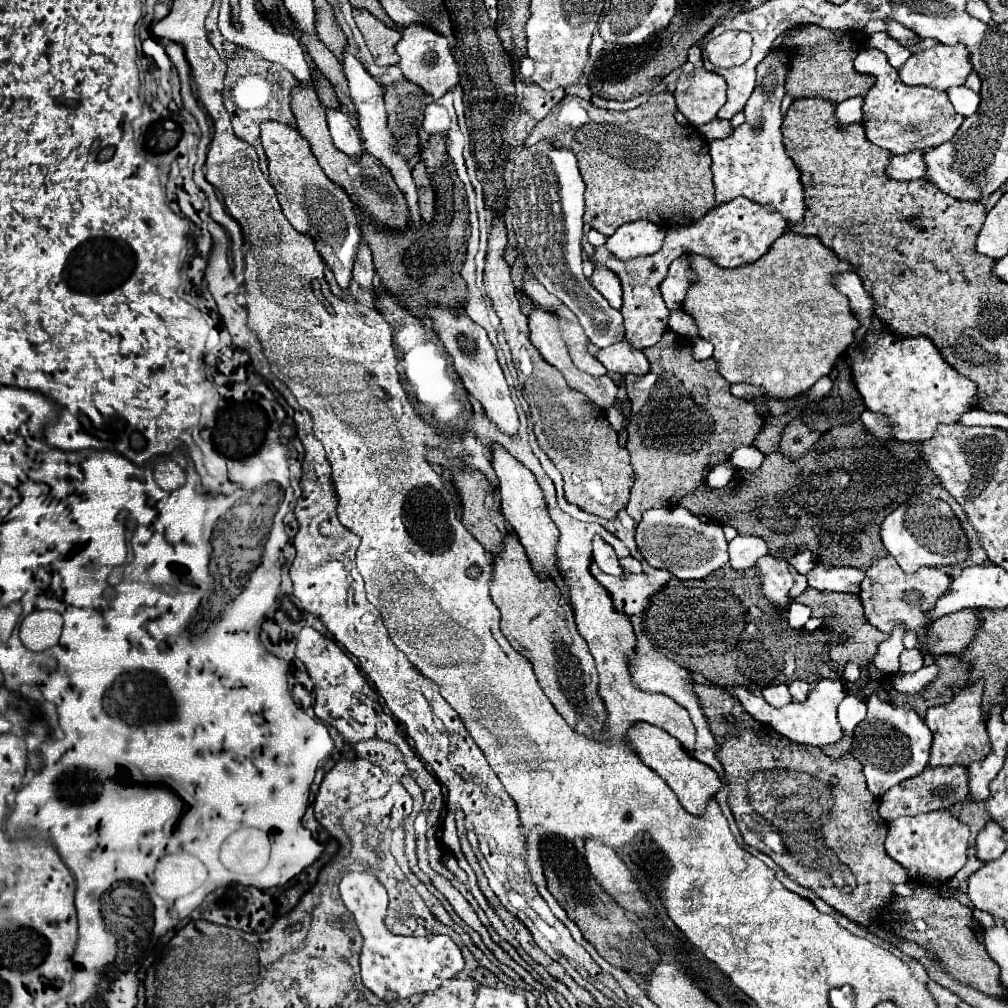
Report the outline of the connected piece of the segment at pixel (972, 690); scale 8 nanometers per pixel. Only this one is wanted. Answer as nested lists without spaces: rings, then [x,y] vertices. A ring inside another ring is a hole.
[[[983,680],[957,690],[955,698],[949,704],[933,706],[927,710],[925,722],[933,732],[933,748],[929,766],[969,766],[971,762],[983,760],[991,752],[989,736],[985,730],[985,718],[981,714],[981,694],[983,694]]]

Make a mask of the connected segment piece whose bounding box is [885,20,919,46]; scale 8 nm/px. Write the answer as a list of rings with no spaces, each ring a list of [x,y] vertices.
[[[885,20],[885,24],[887,24],[887,34],[891,36],[891,38],[895,38],[899,44],[903,44],[903,46],[911,46],[911,44],[915,44],[917,40],[919,40],[919,36],[915,36],[915,34],[911,34],[911,30],[907,30],[903,24],[899,24],[897,20]]]

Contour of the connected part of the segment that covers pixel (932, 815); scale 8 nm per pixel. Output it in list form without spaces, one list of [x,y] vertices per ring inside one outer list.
[[[939,810],[917,816],[901,816],[889,822],[885,850],[889,858],[899,862],[909,872],[913,882],[925,886],[941,886],[967,862],[967,840],[969,826],[959,822],[949,810]]]

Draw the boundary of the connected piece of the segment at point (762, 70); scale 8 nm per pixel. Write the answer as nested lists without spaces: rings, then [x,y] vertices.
[[[783,48],[771,50],[765,60],[757,66],[757,86],[743,110],[745,122],[733,130],[725,140],[713,140],[709,144],[709,154],[713,158],[713,186],[715,186],[715,206],[733,200],[737,196],[749,198],[761,206],[773,208],[779,212],[785,222],[797,224],[803,222],[805,212],[805,188],[801,182],[801,172],[795,162],[787,156],[783,148],[781,134],[781,114],[779,106],[785,96],[785,76],[787,60],[791,54]]]

